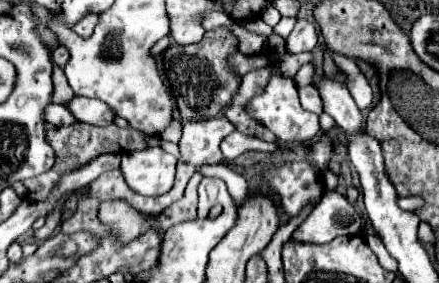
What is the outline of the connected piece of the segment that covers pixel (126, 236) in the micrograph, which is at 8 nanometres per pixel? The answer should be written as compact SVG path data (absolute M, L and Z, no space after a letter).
M107 201L99 207L99 219L107 223L123 241L131 241L153 225L153 219L145 219L125 201Z

